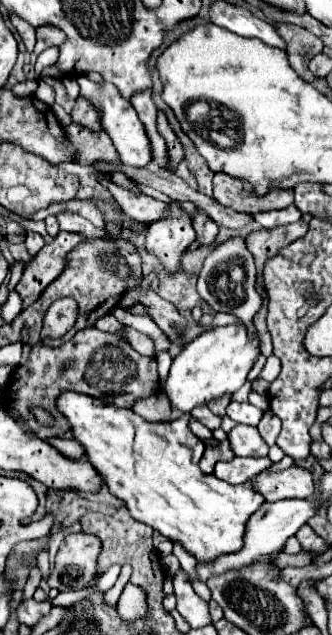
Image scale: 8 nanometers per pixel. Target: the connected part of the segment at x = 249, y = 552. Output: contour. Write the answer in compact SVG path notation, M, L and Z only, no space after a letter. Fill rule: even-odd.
M278 500L278 502L264 502L246 522L246 538L240 552L222 554L222 558L214 558L214 562L198 562L196 564L196 578L206 582L214 574L224 574L228 570L242 570L246 564L270 556L272 552L282 550L284 542L298 532L302 524L308 522L316 512L316 504L310 500Z

